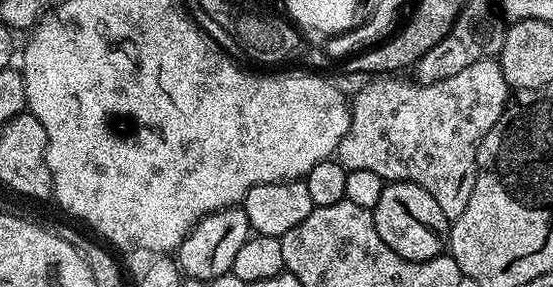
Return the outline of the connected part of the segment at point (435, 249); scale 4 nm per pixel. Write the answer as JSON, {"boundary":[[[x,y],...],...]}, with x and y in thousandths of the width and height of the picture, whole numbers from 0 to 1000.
{"boundary":[[[709,631],[694,641],[689,693],[682,693],[675,739],[682,819],[689,819],[689,833],[696,833],[702,861],[718,875],[725,902],[774,909],[803,892],[812,854],[812,760],[797,721],[790,721],[790,693],[754,638]]]}

